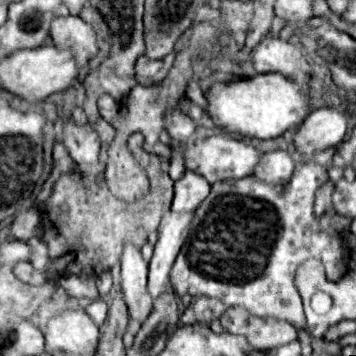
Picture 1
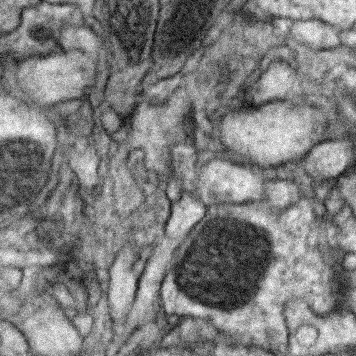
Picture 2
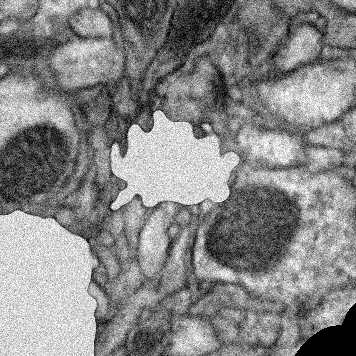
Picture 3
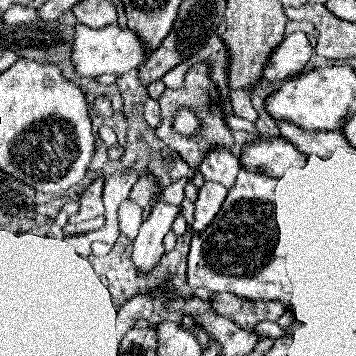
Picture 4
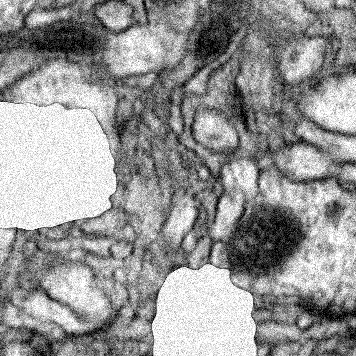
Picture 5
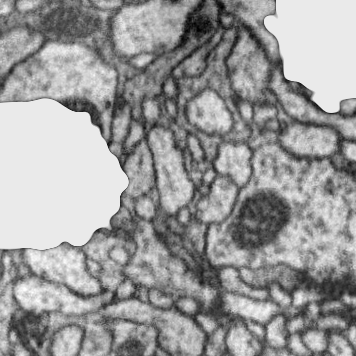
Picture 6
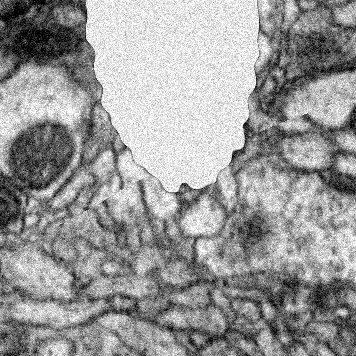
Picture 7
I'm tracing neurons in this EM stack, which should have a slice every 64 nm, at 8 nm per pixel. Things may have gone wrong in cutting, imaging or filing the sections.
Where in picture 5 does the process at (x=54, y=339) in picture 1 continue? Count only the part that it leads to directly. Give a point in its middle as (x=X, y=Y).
(x=72, y=283)

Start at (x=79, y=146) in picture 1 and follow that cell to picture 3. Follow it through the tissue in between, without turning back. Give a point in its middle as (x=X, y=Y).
(x=105, y=160)

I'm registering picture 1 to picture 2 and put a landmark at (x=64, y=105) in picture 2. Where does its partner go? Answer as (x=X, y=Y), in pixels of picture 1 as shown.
(x=59, y=95)

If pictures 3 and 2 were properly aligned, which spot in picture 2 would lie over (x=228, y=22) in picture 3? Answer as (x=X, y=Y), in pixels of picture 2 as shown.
(x=199, y=56)

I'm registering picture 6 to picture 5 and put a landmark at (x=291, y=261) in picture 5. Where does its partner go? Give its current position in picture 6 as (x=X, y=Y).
(x=286, y=240)

